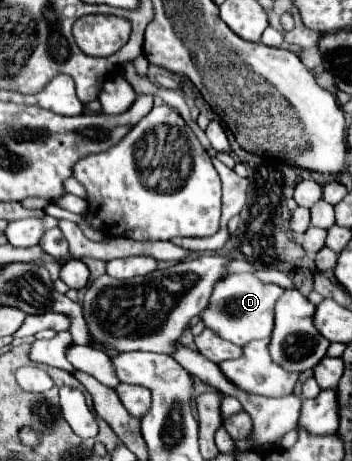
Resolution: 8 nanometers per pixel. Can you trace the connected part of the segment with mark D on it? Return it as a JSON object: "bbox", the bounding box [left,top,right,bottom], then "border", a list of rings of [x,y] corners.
{"bbox":[199,273,283,347],"border":[[[229,273],[219,279],[213,287],[207,309],[199,315],[207,329],[215,331],[221,339],[245,347],[255,339],[267,339],[273,331],[273,305],[283,293],[279,285],[269,285],[259,281],[251,273]]]}

